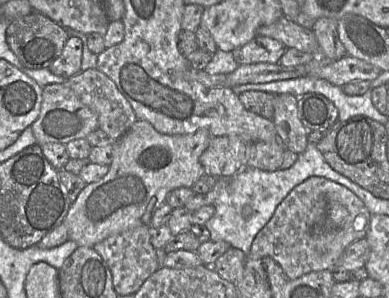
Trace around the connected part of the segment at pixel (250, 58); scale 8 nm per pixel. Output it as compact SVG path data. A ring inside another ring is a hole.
M256 36L247 44L232 51L239 65L255 63L279 63L287 48L278 40L265 36Z

